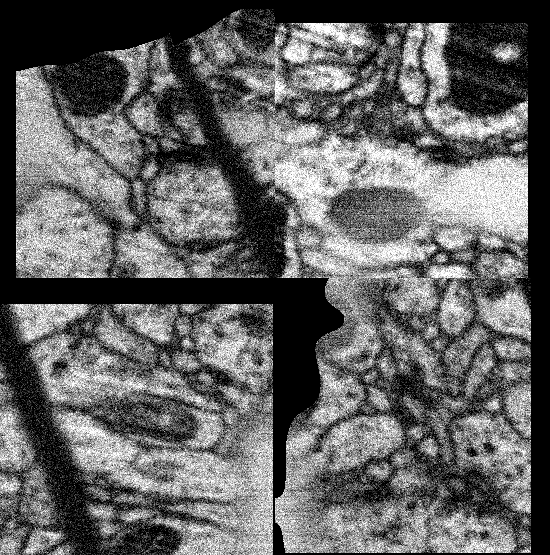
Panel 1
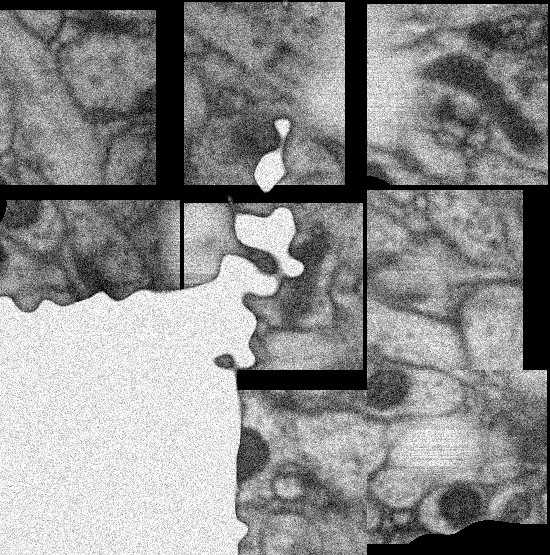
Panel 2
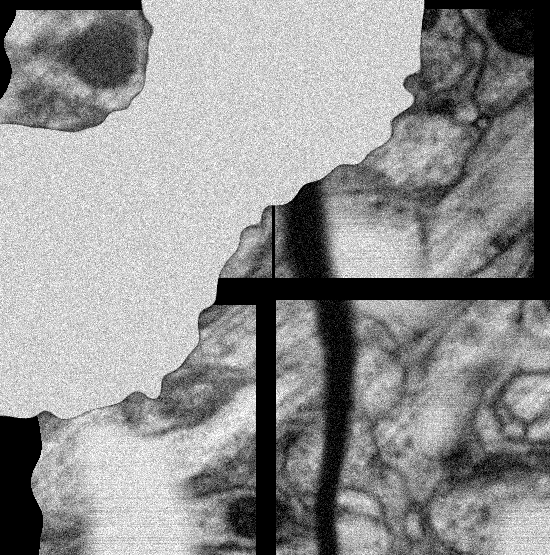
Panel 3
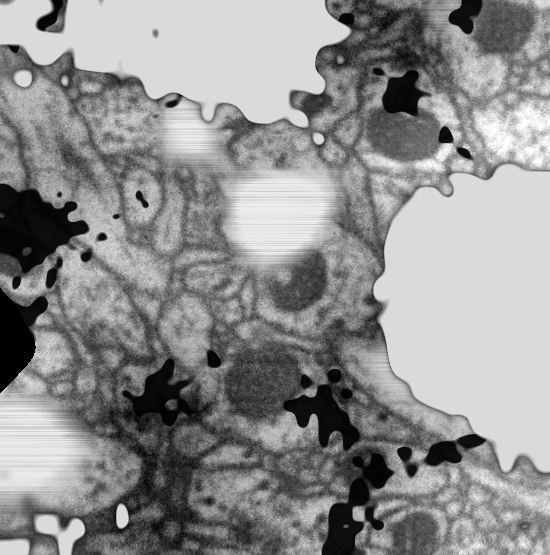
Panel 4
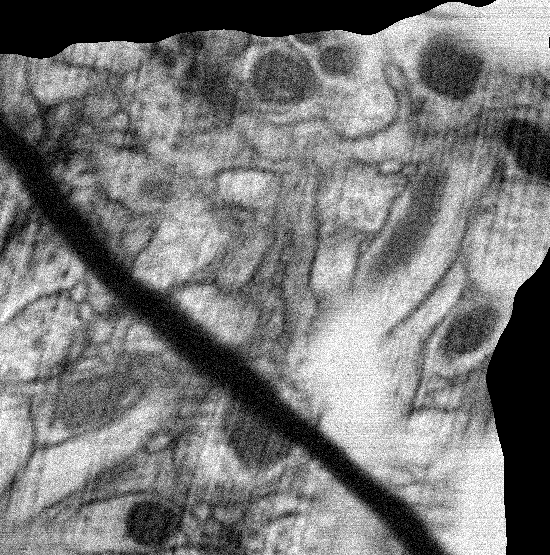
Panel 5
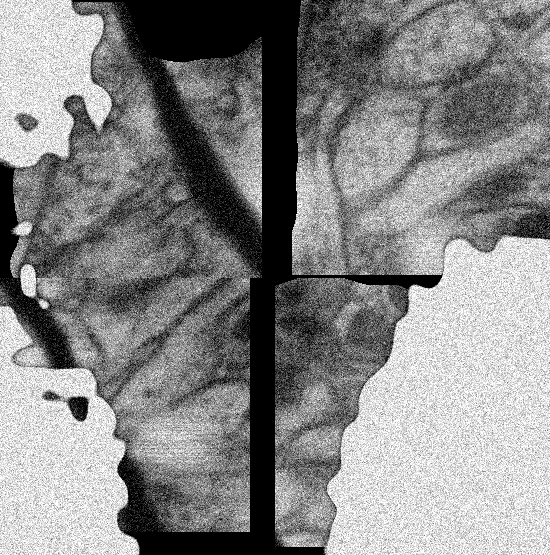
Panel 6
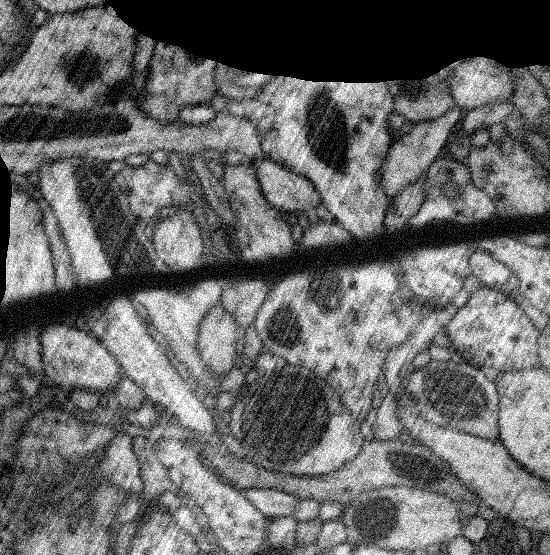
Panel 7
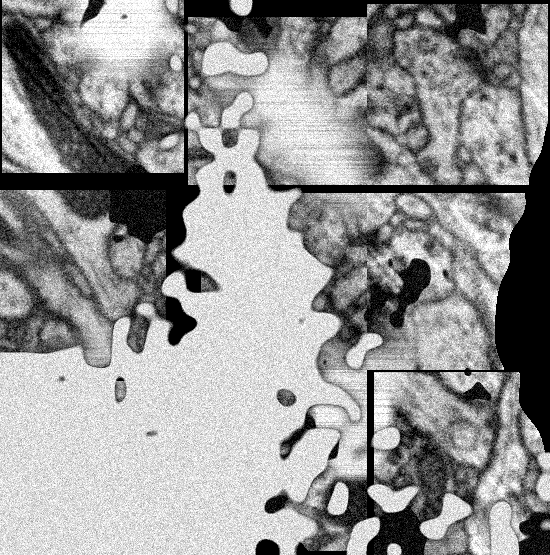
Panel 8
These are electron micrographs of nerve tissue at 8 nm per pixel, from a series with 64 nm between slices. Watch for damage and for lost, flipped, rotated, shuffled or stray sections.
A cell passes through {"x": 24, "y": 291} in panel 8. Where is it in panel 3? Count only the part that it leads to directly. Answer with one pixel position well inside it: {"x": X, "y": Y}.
{"x": 530, "y": 396}

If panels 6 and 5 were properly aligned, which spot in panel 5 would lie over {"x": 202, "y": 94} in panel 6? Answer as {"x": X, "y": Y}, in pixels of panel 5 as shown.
{"x": 97, "y": 114}

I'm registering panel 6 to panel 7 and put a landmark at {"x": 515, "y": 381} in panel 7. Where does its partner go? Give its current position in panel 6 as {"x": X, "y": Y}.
{"x": 407, "y": 96}

